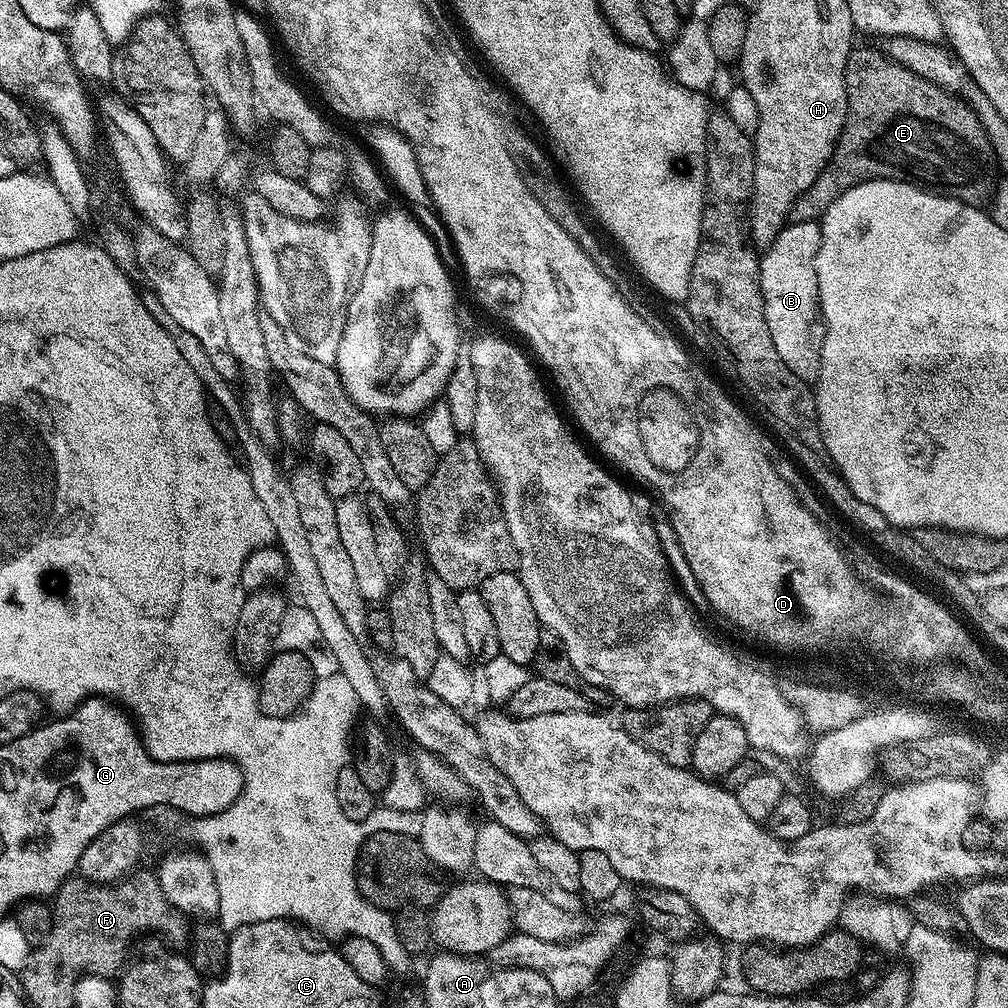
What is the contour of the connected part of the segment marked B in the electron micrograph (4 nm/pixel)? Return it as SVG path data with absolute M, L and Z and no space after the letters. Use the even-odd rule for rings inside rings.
M817 221L787 223L760 256L760 289L764 299L766 326L774 338L782 362L798 374L798 378L815 381L820 374L822 346L826 321L820 311L816 255L820 245L820 225Z

